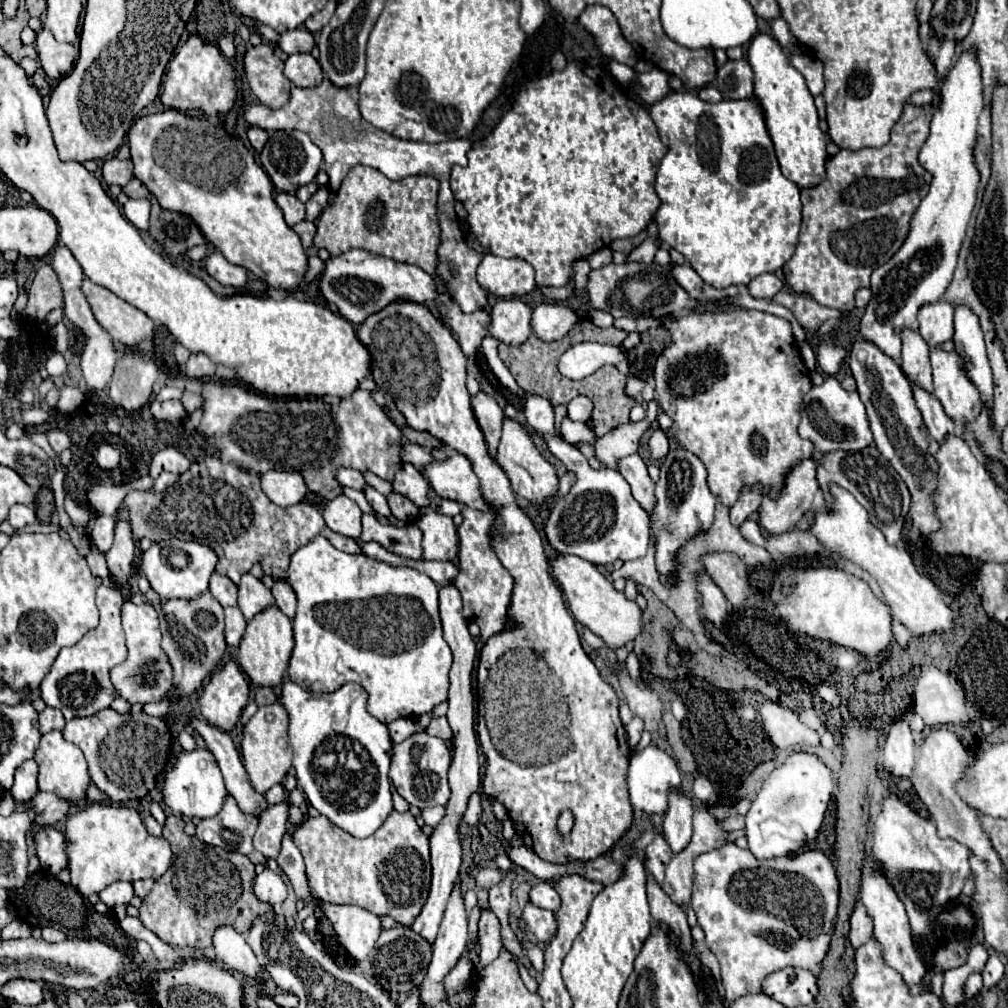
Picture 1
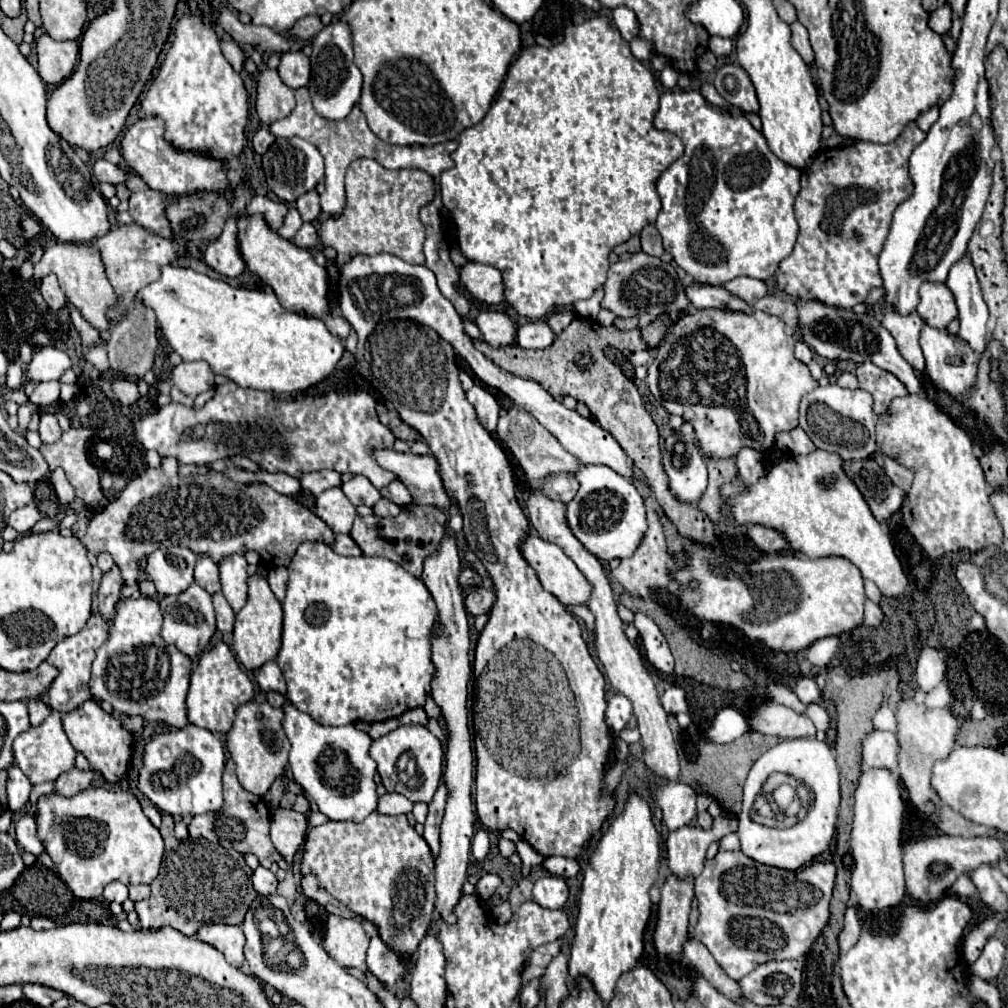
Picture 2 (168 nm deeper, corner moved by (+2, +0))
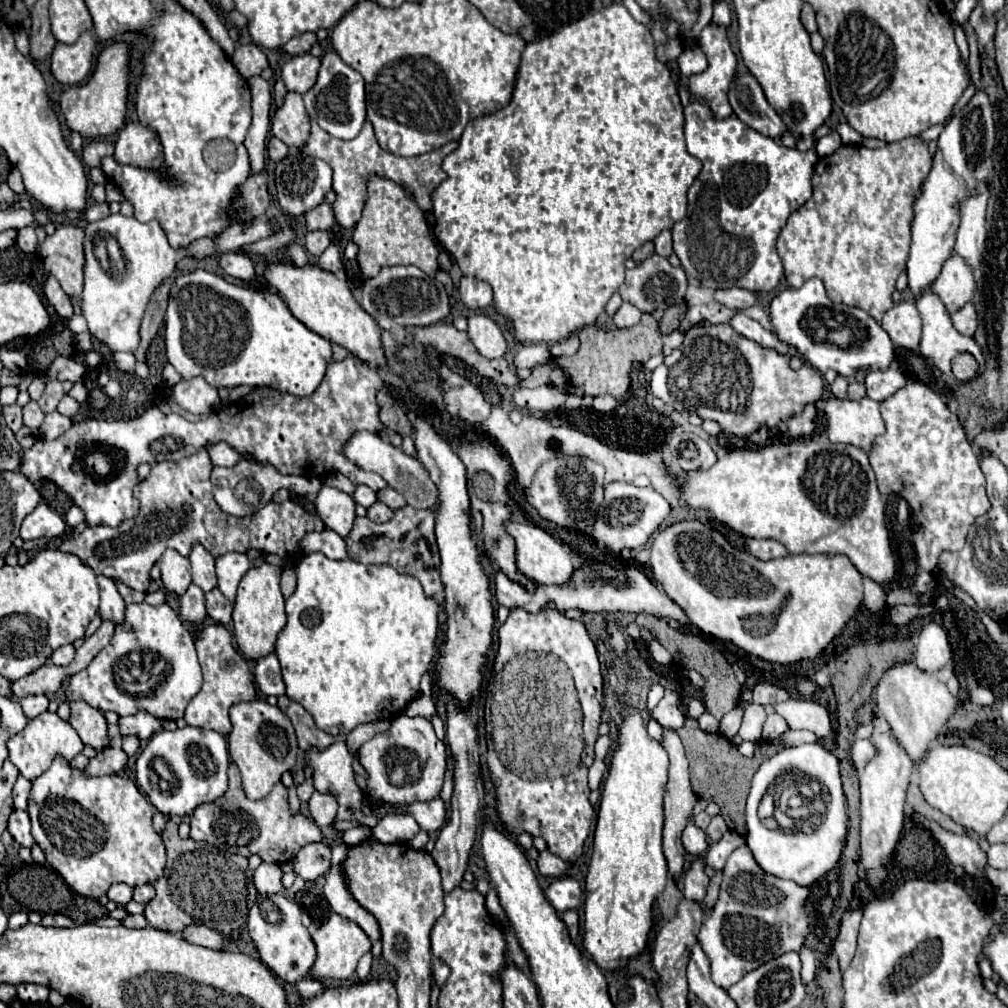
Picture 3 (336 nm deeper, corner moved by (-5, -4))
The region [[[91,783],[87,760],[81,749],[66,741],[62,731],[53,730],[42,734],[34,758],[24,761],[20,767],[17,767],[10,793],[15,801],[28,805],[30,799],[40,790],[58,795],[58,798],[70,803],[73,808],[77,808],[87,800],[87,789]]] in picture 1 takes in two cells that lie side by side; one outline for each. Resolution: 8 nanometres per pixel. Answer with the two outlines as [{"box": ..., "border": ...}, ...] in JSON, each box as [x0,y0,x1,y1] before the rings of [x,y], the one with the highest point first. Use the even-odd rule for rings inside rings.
[{"box":[34,730,92,808],"border":[[[53,730],[42,734],[34,758],[39,765],[38,790],[58,795],[58,798],[70,803],[73,808],[85,803],[87,789],[92,783],[87,760],[77,745],[65,740],[62,731]]]},{"box":[10,758,39,804],"border":[[[35,758],[28,759],[17,767],[14,774],[14,784],[10,793],[15,801],[30,804],[30,799],[38,791],[39,765]]]}]

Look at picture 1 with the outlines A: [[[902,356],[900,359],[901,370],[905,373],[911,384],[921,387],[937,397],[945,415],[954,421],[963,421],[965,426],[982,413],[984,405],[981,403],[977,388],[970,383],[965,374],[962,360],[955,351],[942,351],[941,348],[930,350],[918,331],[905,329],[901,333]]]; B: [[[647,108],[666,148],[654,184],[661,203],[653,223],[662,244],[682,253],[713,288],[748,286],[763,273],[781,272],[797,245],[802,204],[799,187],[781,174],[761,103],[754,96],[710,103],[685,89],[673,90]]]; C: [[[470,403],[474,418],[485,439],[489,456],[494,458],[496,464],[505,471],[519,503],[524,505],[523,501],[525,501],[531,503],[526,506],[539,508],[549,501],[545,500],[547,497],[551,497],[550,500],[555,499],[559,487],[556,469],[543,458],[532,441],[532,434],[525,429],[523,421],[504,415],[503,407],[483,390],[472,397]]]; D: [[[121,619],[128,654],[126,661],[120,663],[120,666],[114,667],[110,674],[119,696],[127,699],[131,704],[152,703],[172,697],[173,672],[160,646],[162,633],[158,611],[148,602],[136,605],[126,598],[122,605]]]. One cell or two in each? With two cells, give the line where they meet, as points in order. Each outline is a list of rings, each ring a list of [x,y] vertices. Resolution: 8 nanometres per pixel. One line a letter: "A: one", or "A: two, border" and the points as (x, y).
A: two, border (930, 350), (929, 365), (931, 367), (931, 382), (934, 393)
B: one
C: two, border (504, 415), (501, 419), (500, 439), (497, 443), (494, 457)
D: one

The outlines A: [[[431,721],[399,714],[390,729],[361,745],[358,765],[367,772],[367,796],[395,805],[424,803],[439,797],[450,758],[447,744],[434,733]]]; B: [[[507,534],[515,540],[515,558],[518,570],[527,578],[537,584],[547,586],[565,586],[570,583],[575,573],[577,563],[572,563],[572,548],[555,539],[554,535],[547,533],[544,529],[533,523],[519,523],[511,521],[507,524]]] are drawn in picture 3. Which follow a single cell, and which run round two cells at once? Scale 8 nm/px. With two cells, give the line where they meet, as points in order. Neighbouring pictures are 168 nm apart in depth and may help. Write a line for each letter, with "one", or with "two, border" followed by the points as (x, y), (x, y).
A: one
B: one

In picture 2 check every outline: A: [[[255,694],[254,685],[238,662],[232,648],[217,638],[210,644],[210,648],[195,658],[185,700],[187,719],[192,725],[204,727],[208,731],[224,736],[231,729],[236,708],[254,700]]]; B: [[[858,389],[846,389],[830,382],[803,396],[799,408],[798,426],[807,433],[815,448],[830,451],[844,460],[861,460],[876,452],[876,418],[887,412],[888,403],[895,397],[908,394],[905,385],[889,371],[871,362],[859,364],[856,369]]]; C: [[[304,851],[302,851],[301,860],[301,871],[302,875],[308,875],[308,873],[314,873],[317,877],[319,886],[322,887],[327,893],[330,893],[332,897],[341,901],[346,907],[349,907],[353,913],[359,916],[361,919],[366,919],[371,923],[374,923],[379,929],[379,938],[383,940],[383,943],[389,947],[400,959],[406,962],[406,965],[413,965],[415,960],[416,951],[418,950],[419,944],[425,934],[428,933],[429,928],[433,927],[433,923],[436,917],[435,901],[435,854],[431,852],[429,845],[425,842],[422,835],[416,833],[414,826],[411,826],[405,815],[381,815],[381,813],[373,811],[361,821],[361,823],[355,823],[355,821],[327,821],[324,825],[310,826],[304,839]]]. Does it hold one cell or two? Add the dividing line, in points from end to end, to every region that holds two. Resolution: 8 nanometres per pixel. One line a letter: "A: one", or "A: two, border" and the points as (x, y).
A: one
B: two, border (858, 388), (862, 388), (871, 396), (873, 401), (871, 407), (876, 417)
C: one

